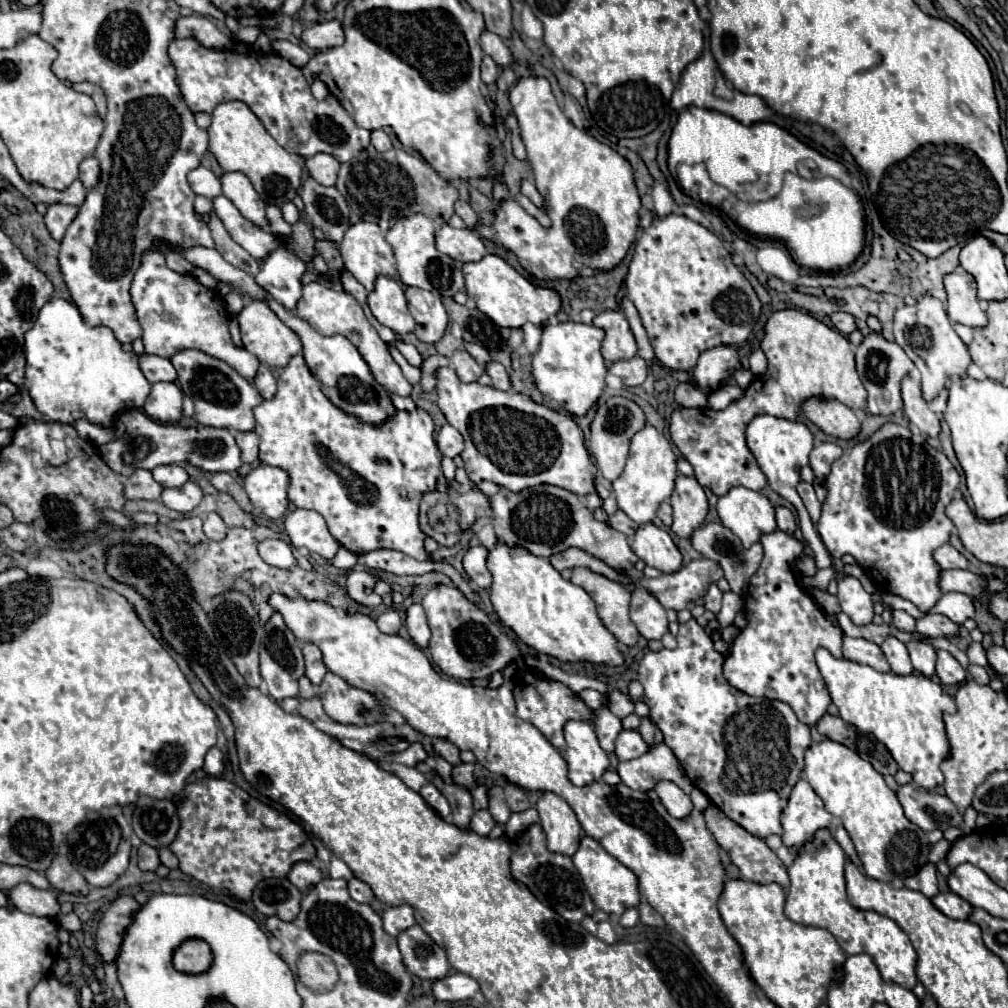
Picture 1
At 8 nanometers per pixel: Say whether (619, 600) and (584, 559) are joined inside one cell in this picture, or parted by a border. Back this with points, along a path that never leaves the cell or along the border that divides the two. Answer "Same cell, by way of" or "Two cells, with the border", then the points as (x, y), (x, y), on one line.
Two cells, with the border (571, 570), (581, 566), (589, 567), (592, 571), (604, 575), (604, 577), (608, 577), (612, 581), (628, 586)

